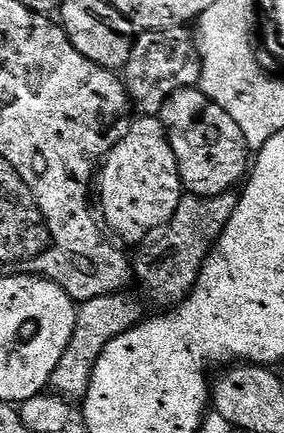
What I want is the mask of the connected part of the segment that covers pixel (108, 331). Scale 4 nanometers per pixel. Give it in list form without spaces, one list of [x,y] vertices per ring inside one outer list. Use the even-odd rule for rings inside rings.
[[[119,293],[92,297],[87,303],[78,307],[78,323],[74,327],[74,336],[64,357],[60,357],[60,365],[56,365],[48,384],[49,390],[55,396],[66,401],[85,399],[94,366],[100,353],[104,353],[108,341],[120,337],[120,333],[124,333],[129,327],[135,327],[137,323],[143,322],[144,314],[142,315],[141,305],[128,296],[129,294]]]

